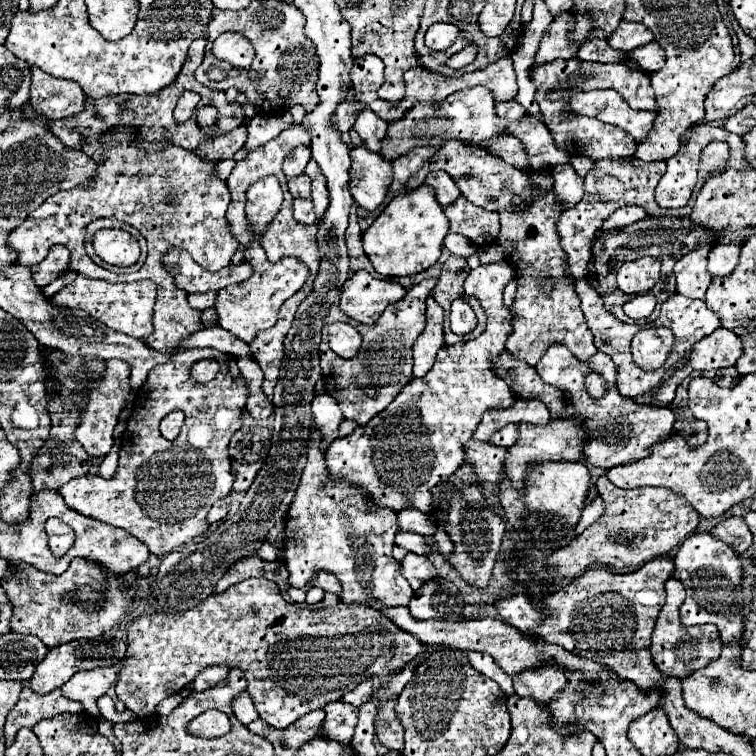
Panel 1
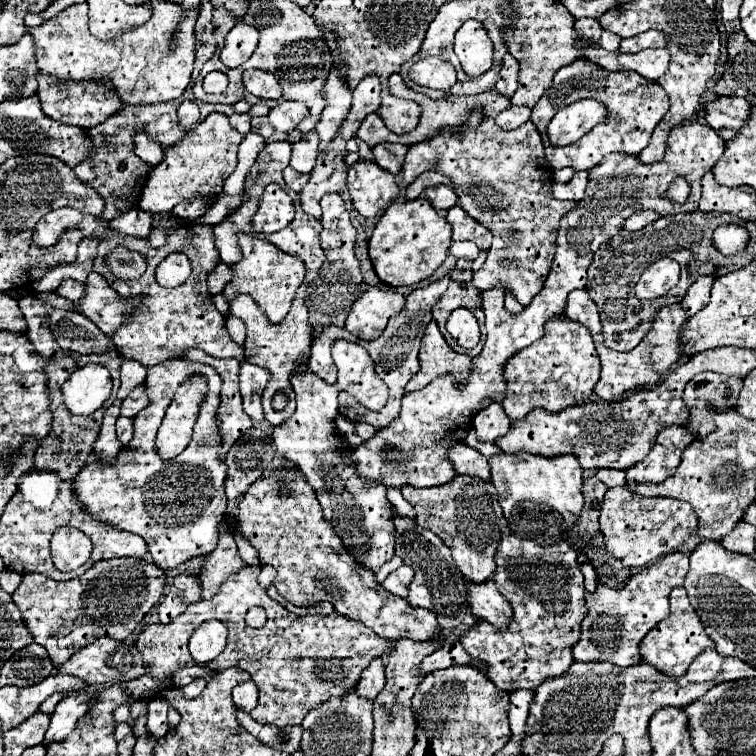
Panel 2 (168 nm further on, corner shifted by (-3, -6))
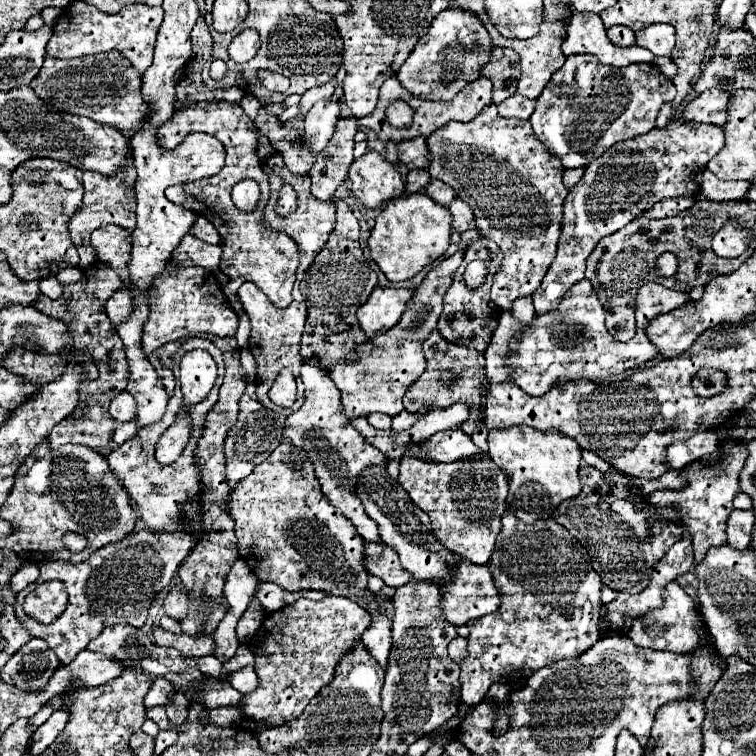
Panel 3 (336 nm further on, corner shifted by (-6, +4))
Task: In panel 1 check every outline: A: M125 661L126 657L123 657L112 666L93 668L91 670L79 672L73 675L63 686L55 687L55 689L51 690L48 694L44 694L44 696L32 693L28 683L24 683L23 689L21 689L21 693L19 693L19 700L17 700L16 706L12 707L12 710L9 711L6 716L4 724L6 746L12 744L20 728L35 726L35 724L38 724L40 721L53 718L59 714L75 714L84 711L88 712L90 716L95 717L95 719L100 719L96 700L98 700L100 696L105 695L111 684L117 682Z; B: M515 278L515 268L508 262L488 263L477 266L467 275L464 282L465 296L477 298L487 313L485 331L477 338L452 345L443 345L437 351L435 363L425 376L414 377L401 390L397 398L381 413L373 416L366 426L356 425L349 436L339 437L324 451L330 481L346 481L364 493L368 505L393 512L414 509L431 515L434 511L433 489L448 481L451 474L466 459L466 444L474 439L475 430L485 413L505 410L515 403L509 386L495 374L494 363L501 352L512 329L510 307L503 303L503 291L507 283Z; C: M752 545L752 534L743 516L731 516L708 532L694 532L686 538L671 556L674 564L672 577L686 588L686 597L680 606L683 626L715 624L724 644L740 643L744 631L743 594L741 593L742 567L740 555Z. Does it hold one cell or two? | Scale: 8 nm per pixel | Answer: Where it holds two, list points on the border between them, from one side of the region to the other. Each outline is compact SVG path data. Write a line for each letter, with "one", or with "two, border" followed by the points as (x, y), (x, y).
A: two, border (60, 686), (61, 691), (68, 697), (77, 700), (84, 710)
B: one
C: two, border (709, 533), (724, 541), (739, 555)

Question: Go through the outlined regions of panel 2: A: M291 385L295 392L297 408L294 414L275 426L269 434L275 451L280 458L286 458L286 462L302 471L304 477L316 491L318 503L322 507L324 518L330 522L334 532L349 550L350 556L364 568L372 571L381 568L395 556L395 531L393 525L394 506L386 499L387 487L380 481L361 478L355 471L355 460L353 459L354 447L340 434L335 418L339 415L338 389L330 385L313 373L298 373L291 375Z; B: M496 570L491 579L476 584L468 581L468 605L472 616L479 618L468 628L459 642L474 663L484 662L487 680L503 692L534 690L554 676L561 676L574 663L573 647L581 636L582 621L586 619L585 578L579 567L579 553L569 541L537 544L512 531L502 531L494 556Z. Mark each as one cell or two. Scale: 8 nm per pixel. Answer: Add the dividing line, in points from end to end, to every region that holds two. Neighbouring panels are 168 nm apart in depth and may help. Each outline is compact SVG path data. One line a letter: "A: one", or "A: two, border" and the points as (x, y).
A: one
B: two, border (491, 579), (511, 607), (512, 615), (504, 627), (498, 627), (485, 620), (480, 621)

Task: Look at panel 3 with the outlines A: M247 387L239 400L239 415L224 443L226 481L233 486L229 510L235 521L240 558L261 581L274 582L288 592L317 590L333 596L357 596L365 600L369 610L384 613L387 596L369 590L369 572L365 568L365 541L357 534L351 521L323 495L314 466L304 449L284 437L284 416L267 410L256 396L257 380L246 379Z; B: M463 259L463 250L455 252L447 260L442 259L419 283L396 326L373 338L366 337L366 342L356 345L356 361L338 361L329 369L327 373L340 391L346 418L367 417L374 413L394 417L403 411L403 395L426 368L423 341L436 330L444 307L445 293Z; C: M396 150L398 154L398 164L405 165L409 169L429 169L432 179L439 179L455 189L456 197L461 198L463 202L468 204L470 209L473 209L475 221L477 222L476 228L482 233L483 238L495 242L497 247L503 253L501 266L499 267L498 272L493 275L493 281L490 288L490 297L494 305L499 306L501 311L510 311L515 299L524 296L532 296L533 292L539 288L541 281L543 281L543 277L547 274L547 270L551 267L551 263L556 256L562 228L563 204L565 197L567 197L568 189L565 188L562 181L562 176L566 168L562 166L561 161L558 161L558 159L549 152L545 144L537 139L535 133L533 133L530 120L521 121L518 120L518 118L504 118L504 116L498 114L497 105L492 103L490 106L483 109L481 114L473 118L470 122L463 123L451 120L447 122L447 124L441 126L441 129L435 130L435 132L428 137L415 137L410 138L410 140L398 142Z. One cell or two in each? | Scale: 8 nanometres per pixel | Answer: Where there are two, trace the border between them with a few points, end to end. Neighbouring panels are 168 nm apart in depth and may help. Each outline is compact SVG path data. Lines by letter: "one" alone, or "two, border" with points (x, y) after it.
A: two, border (284, 440), (259, 463), (234, 485)
B: one
C: two, border (426, 137), (426, 148), (429, 157), (428, 168)

